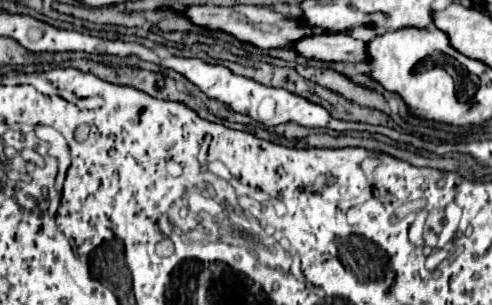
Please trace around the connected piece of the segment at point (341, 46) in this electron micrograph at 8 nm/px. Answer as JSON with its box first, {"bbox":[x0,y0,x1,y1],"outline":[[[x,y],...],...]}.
{"bbox":[289,32,365,62],"outline":[[[319,32],[317,36],[297,40],[297,44],[291,44],[289,48],[309,60],[365,62],[365,42],[355,40],[345,32]]]}

